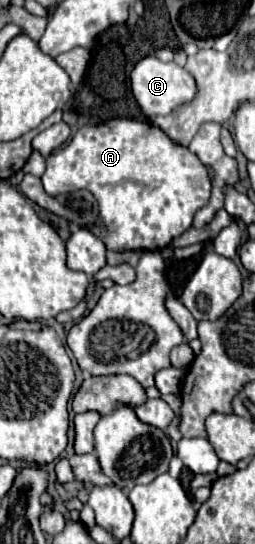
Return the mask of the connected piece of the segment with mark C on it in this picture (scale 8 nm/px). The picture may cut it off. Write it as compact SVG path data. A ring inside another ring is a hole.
M145 56L131 70L131 90L145 116L169 114L173 108L191 102L195 96L193 76L175 62L161 62L157 56Z

